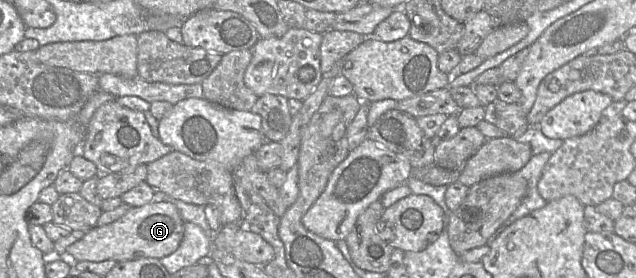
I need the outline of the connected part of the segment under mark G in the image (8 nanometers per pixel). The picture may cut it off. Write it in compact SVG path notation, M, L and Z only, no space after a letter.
M167 201L150 202L140 207L131 207L118 220L85 232L84 236L66 249L65 257L78 261L130 261L139 258L161 259L177 250L183 238L183 225L177 207Z

